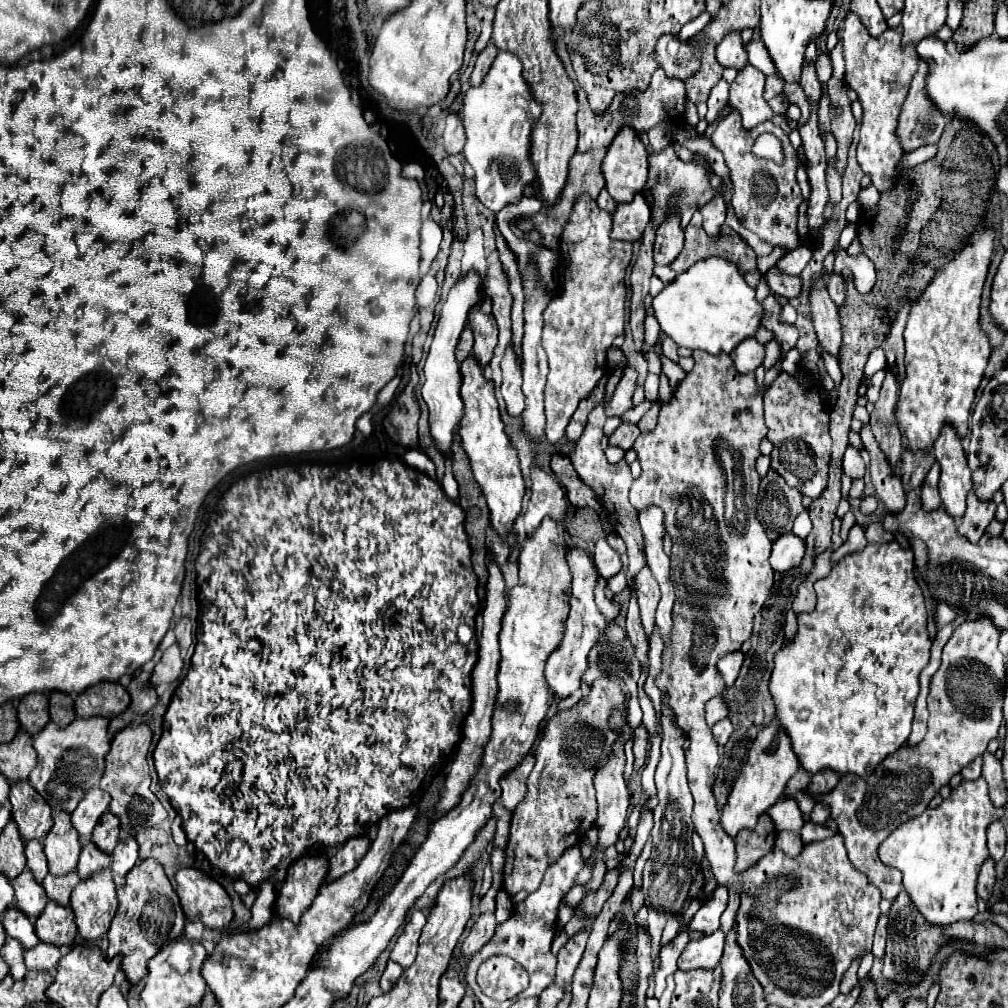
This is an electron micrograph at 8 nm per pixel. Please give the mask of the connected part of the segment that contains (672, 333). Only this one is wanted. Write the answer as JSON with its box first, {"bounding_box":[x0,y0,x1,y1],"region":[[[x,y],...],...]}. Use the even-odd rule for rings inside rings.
{"bounding_box":[653,257,763,373],"region":[[[707,257],[669,281],[653,299],[653,311],[661,331],[679,347],[701,349],[711,355],[731,353],[731,359],[741,373],[755,371],[763,363],[763,345],[757,339],[745,339],[755,335],[763,307],[755,301],[755,289],[745,283],[735,263],[723,257]]]}

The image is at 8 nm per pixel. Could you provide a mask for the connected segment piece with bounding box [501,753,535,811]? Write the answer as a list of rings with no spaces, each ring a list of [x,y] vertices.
[[[527,753],[523,757],[523,761],[515,767],[515,771],[511,771],[511,775],[507,775],[507,779],[503,779],[501,787],[503,787],[503,795],[501,795],[501,803],[505,809],[513,811],[517,807],[517,803],[521,803],[523,795],[525,795],[525,781],[531,773],[535,765],[535,757],[533,753]]]

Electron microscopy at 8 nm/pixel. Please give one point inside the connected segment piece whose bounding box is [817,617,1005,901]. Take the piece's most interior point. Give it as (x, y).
(965, 703)

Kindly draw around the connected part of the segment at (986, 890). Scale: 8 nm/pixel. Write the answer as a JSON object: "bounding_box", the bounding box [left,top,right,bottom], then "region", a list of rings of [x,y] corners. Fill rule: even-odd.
{"bounding_box":[977,859,995,901],"region":[[[987,859],[983,865],[981,865],[981,871],[979,871],[979,879],[977,879],[977,893],[983,901],[989,899],[991,895],[991,889],[993,889],[993,883],[995,883],[995,861]]]}

